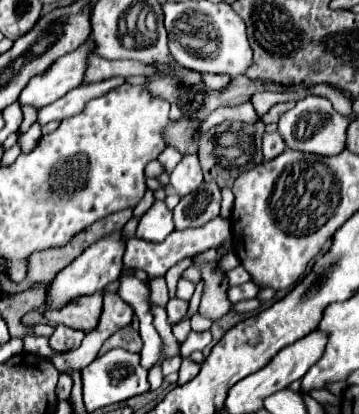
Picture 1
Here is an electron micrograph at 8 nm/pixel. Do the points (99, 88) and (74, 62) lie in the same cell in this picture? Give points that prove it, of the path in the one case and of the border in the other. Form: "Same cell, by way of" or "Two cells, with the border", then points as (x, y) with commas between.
Two cells, with the border (38, 111), (40, 111), (40, 108), (56, 102), (58, 98), (62, 98), (70, 90), (82, 84)

